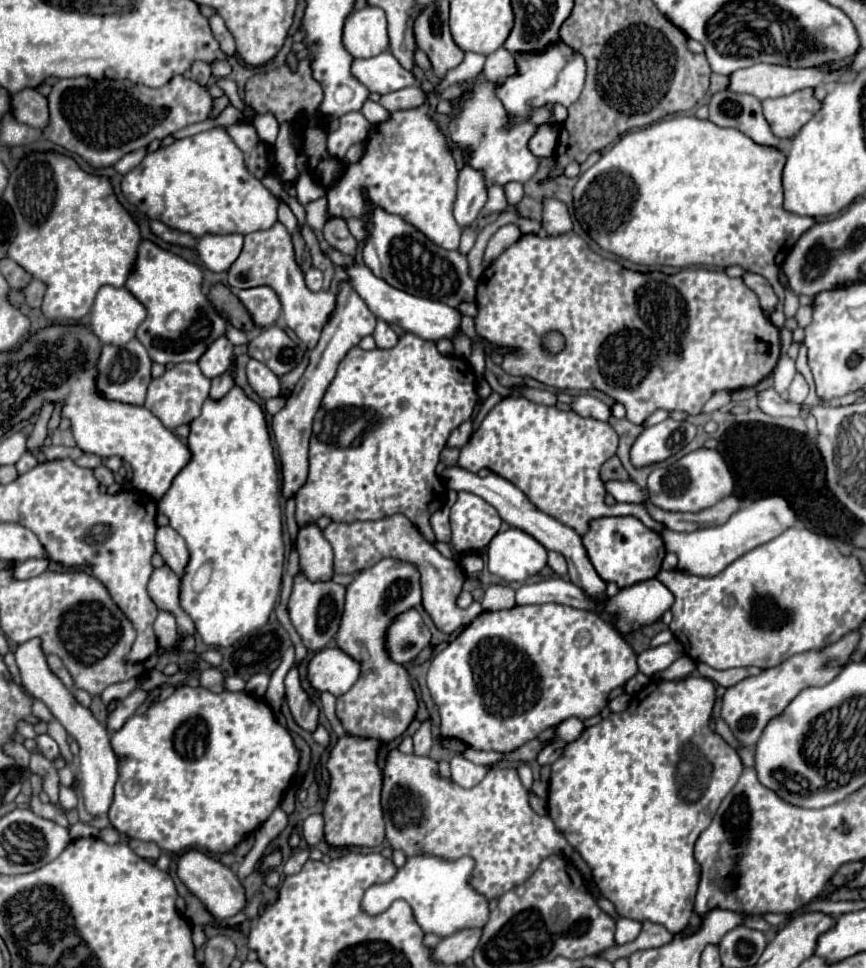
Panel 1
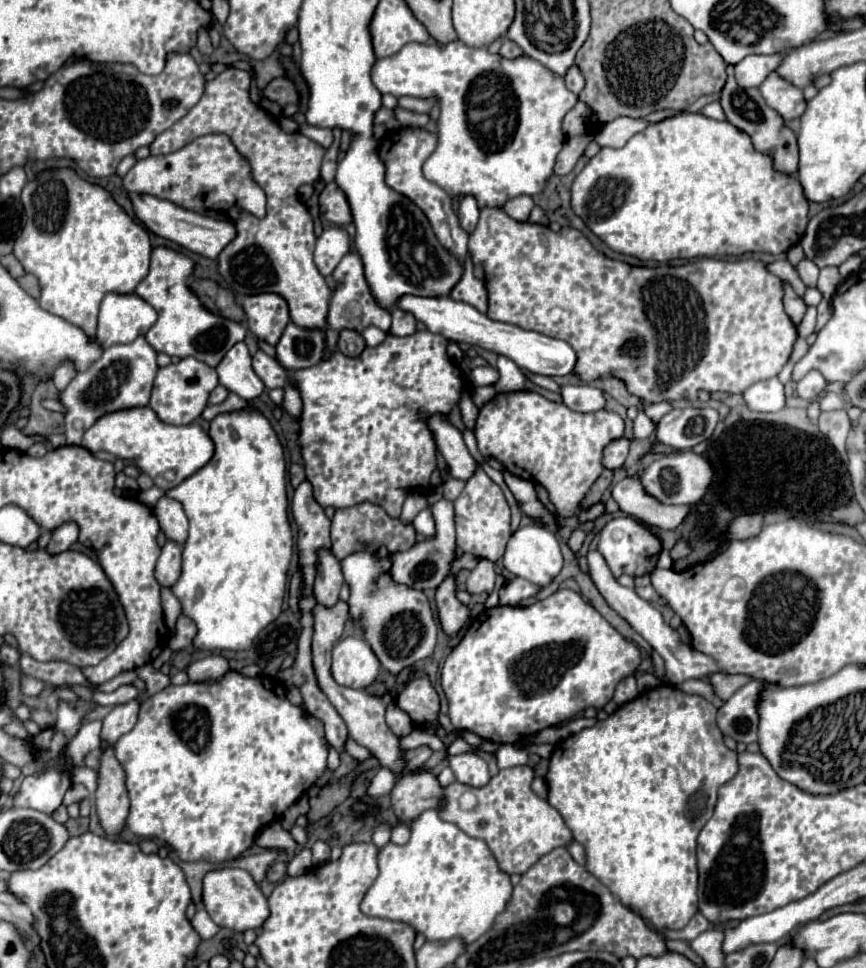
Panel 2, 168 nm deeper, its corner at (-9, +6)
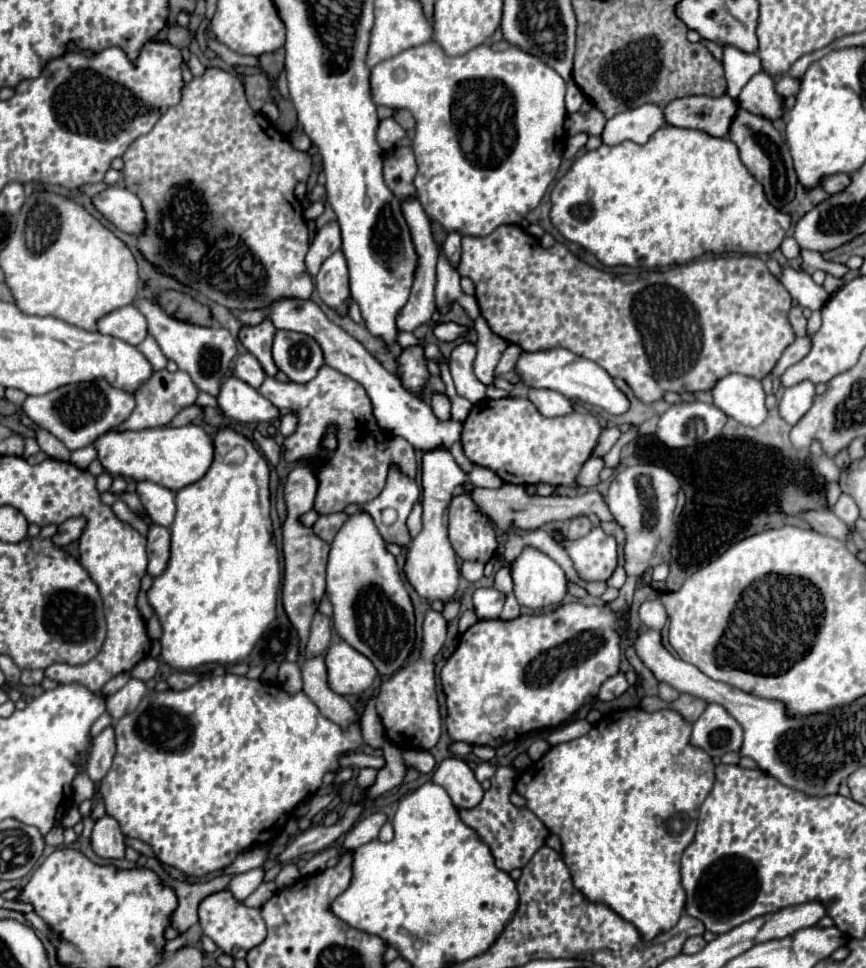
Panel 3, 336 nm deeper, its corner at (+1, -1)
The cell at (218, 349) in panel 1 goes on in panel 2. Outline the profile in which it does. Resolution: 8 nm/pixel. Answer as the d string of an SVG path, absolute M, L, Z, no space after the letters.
M243 341L235 343L227 351L227 357L223 357L223 361L215 369L219 375L219 383L237 393L241 399L255 399L265 389L263 381L251 367L251 355Z

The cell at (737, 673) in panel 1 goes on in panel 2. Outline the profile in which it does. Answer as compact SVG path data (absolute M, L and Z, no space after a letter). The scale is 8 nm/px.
M715 673L715 677L711 677L711 685L715 687L715 693L723 701L727 701L737 689L741 689L749 681L751 677L747 675L729 675L729 673Z

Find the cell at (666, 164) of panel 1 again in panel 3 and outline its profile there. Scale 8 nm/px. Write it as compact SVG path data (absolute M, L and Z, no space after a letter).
M661 126L647 144L635 144L631 140L607 146L601 144L597 150L589 150L583 156L579 156L573 166L565 172L565 176L555 184L551 190L551 224L569 240L585 250L593 252L599 262L605 266L643 266L643 268L655 268L655 266L673 266L673 264L685 264L691 262L705 252L741 252L741 254L771 254L779 248L781 240L785 238L785 232L791 226L791 218L787 214L781 214L777 208L773 208L765 194L761 184L749 174L749 170L743 166L737 146L729 138L713 138L705 132L687 130L687 128L675 128L675 126Z

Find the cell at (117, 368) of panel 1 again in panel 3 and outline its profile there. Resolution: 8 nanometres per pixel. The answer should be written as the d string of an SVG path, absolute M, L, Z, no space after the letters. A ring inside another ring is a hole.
M93 380L93 382L61 386L43 396L27 396L21 408L31 422L39 424L39 428L43 430L53 432L53 436L59 438L73 452L91 446L101 434L125 422L135 408L135 396L113 388L105 380ZM51 408L53 408L53 416L51 416Z

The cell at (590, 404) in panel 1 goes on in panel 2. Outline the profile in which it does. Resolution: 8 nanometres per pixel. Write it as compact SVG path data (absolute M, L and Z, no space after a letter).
M565 385L561 389L563 403L581 413L593 413L605 407L605 395L601 389L591 385Z

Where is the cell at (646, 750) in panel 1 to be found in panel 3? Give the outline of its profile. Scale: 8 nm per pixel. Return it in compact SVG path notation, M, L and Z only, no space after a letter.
M627 708L627 710L619 710L615 716L607 718L605 722L595 724L585 736L575 738L571 742L563 742L557 746L551 746L549 752L539 758L537 762L531 764L531 768L527 768L523 772L523 776L517 778L515 782L515 792L521 794L527 800L527 808L547 826L549 832L557 834L561 840L561 854L563 860L573 876L573 884L575 888L589 900L589 902L601 902L605 906L609 906L615 914L619 914L623 920L631 922L639 936L643 940L653 940L657 934L671 930L677 920L683 914L685 908L685 890L681 886L681 872L679 872L679 860L683 850L691 844L693 836L695 836L695 826L697 826L697 808L703 804L705 796L711 792L713 782L715 782L715 766L711 762L711 758L689 744L689 736L691 736L691 724L685 722L681 718L681 714L677 714L675 710L659 710L659 712L645 712L641 708Z

